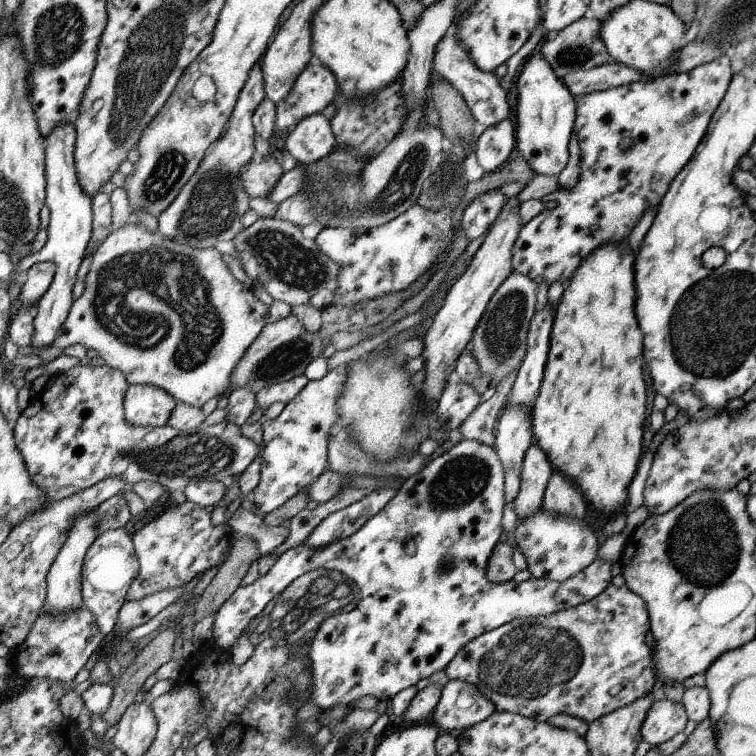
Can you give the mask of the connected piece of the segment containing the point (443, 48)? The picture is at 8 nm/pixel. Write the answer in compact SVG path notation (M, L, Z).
M451 30L435 47L433 69L435 73L448 80L462 94L463 100L480 129L496 126L498 122L509 117L510 108L506 90L500 86L500 82L494 73L483 72L470 60L465 48L458 44L458 40L454 38L454 33Z

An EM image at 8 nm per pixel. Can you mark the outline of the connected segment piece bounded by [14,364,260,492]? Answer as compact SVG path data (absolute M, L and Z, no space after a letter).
M79 364L67 372L53 374L52 378L54 382L48 388L34 393L30 404L14 424L14 436L26 468L36 486L47 492L67 486L75 486L82 491L114 476L132 486L142 481L154 481L169 491L183 491L191 481L229 482L233 476L241 475L260 454L260 446L252 438L244 436L241 428L232 422L203 426L189 433L182 433L169 425L160 428L132 426L125 418L124 408L129 380L120 370L106 364Z

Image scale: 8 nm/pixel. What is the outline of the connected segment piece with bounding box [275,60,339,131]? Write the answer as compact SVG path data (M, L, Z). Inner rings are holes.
M312 61L297 79L285 101L276 106L275 128L290 131L297 123L333 104L339 94L334 74L317 61Z

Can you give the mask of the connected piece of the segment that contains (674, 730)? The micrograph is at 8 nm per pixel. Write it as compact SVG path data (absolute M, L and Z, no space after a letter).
M666 698L654 701L642 724L641 739L652 746L659 746L683 732L688 720L684 704Z

